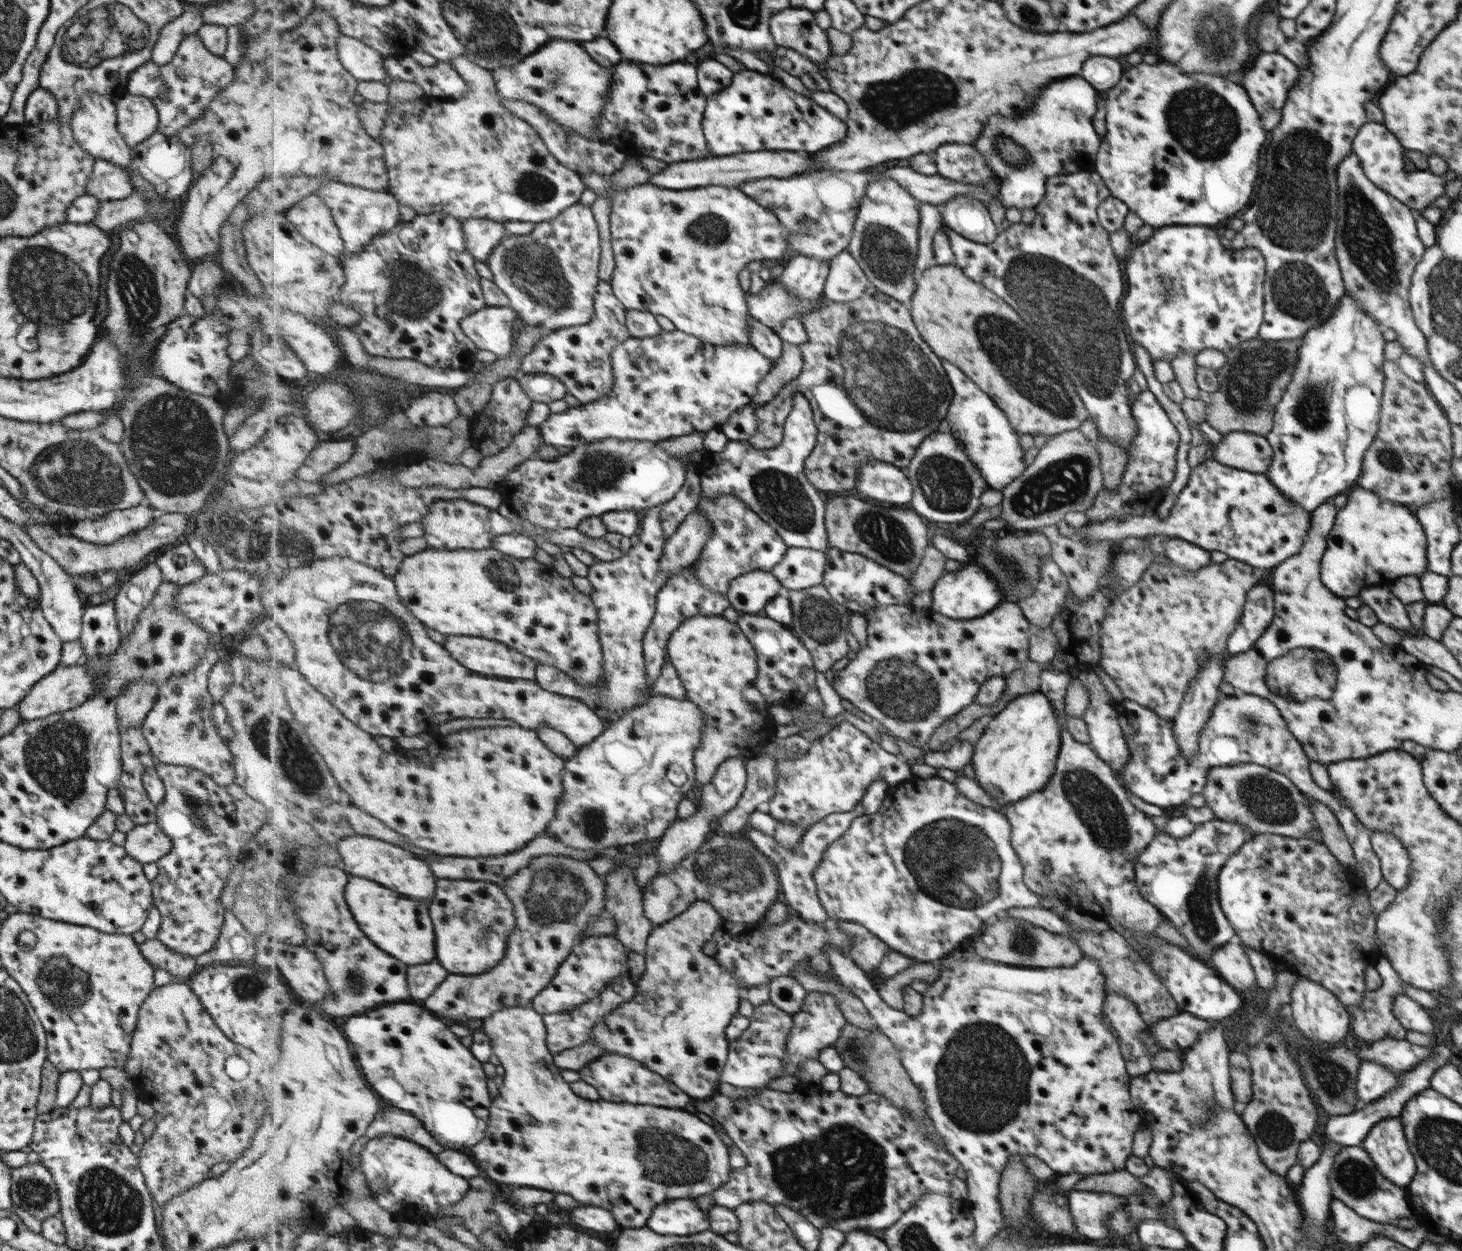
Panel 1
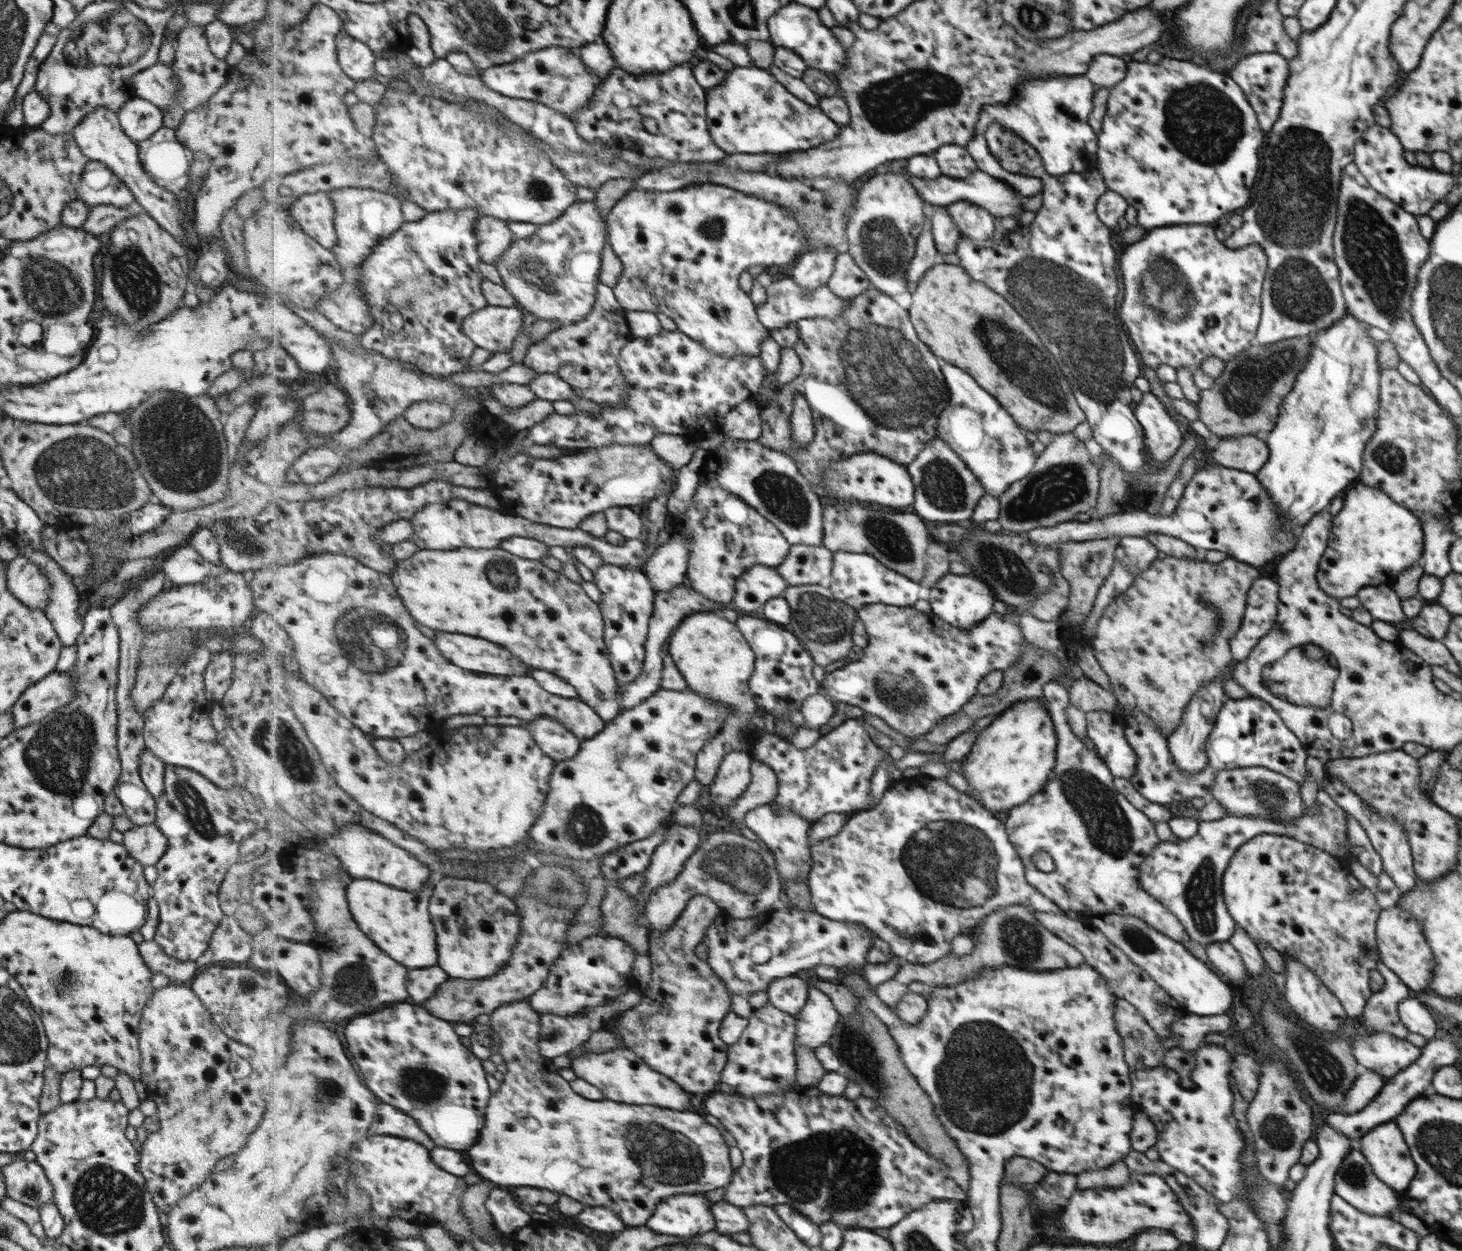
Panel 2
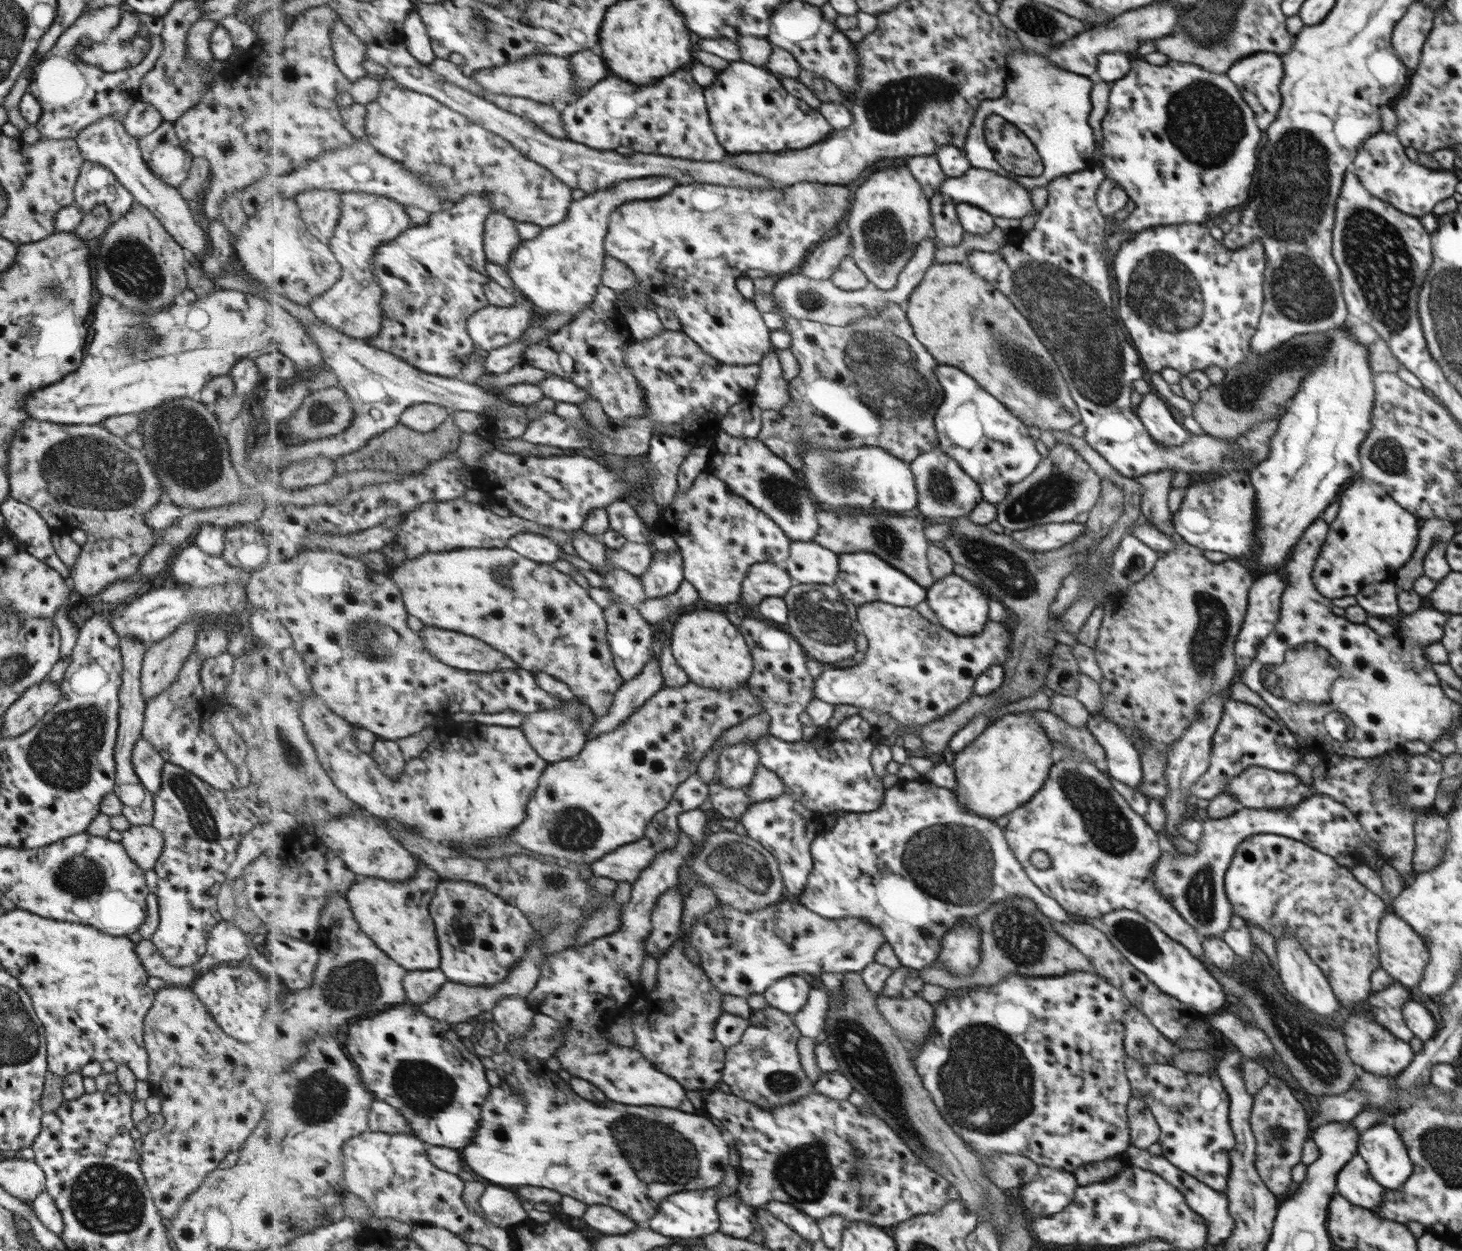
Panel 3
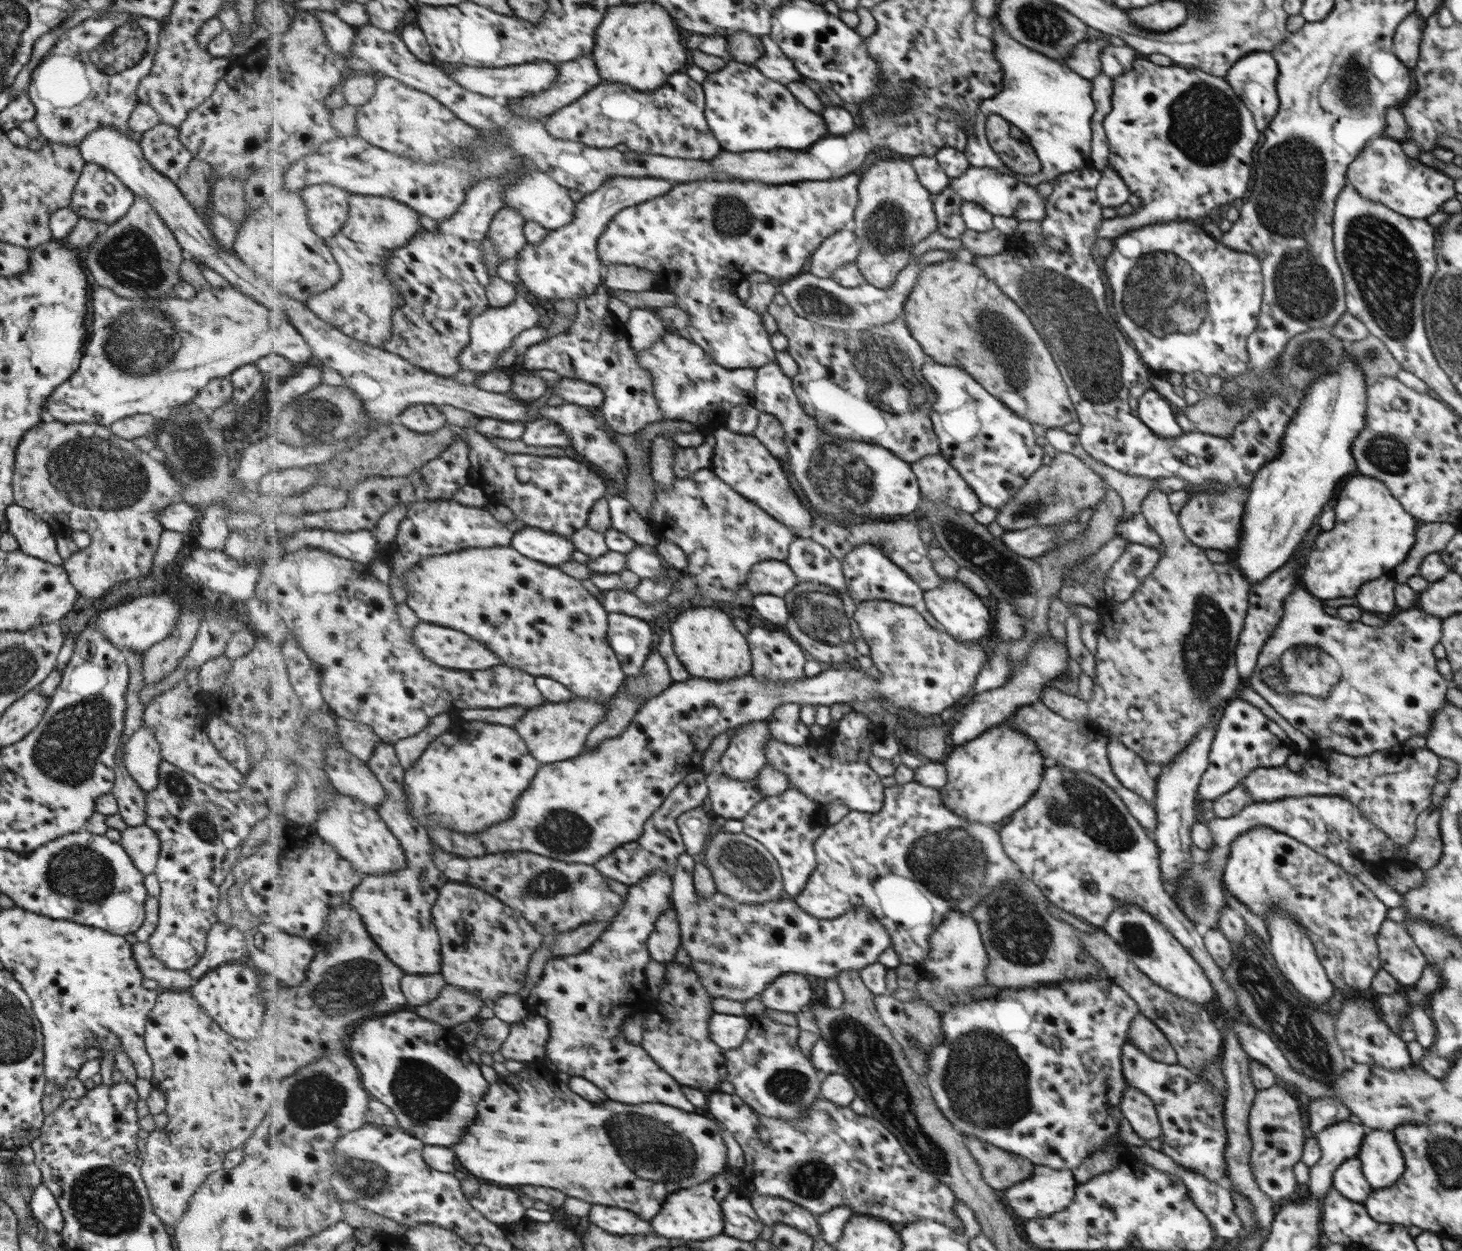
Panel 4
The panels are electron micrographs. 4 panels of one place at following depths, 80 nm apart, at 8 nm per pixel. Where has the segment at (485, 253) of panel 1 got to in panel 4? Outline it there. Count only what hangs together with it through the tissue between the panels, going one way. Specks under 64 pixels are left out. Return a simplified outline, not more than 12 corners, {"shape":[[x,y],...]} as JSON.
{"shape":[[508,205],[493,217],[488,238],[504,260],[529,243],[527,222]]}

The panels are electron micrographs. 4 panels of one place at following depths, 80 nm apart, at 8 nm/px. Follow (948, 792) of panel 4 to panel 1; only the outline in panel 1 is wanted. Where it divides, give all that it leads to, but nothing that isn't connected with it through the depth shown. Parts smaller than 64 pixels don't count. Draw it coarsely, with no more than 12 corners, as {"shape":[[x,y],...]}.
{"shape":[[1039,690],[1012,698],[970,763],[993,808],[1040,791],[1061,724]]}

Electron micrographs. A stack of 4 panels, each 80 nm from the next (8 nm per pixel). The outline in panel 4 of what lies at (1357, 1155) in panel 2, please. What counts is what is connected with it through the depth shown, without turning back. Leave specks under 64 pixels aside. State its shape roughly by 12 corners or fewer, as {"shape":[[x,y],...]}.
{"shape":[[1355,1156],[1333,1171],[1332,1188],[1353,1202],[1372,1194]]}

